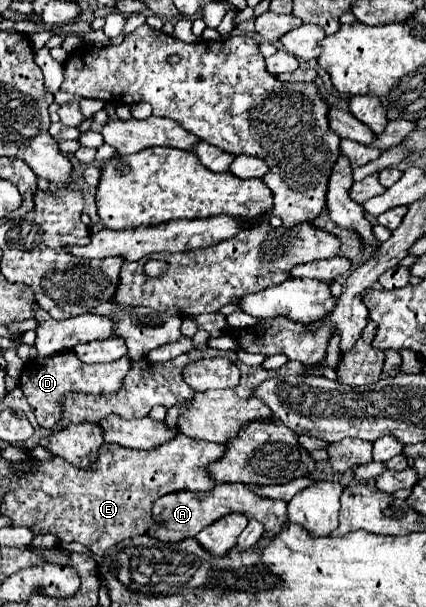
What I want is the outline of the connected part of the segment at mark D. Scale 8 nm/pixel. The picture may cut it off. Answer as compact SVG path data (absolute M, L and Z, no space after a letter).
M61 351L55 355L49 355L47 359L33 359L25 365L19 383L21 389L33 407L33 413L37 417L37 423L43 429L53 431L61 423L61 411L63 411L63 399L67 399L69 393L89 393L89 395L101 395L101 393L115 393L119 387L123 387L123 379L127 371L131 369L131 359L125 355L113 363L103 365L87 365L79 361L71 351Z

